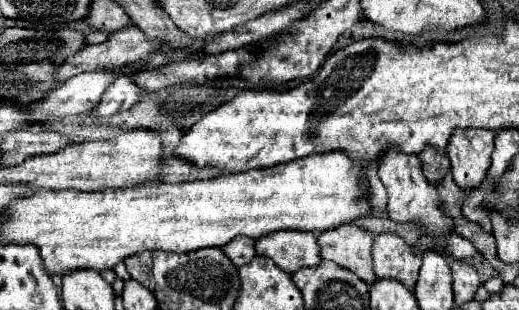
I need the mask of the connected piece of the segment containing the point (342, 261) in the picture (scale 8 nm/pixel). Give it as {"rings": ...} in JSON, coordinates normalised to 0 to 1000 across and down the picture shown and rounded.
{"rings":[[[661,723],[649,742],[634,742],[615,755],[618,826],[626,839],[645,845],[657,865],[684,877],[703,916],[719,916],[726,903],[719,877],[719,755],[684,729]]]}

